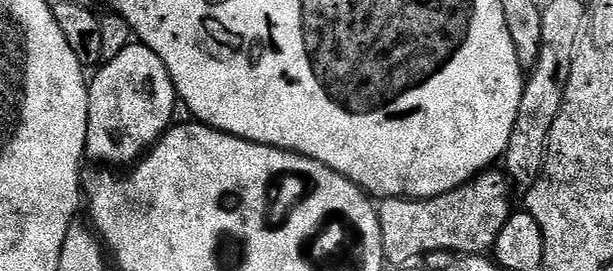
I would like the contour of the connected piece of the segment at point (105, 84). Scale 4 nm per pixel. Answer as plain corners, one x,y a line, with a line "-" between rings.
139,43
128,44
116,58
103,62
95,73
96,78
91,78
88,87
87,156
101,161
104,167
131,166
173,124
174,107
178,104
176,88
162,59
148,45

